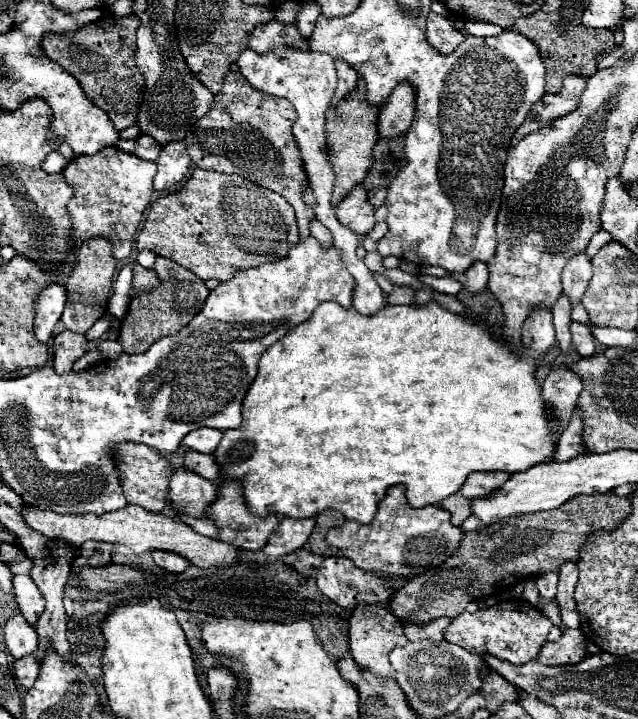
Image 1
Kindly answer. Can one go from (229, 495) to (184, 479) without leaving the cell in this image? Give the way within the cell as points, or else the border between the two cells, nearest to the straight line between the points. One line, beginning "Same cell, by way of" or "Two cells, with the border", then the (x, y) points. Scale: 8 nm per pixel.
Two cells, with the border (170, 502), (177, 503), (177, 505), (183, 507), (190, 516), (201, 518), (205, 516), (206, 510), (213, 502), (213, 499), (216, 499), (218, 486)

